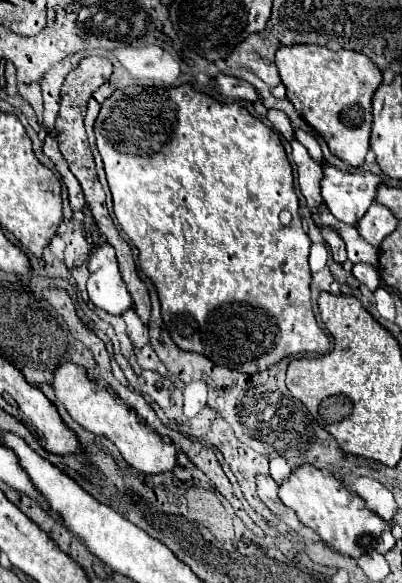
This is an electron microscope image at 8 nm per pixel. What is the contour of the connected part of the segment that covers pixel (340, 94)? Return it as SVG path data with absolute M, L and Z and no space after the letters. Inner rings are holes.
M282 45L276 51L276 67L280 79L286 87L286 97L292 101L294 109L300 117L308 121L308 125L324 137L328 149L352 167L360 167L364 163L372 127L372 91L382 83L380 69L362 53L340 49L330 51L322 45Z

